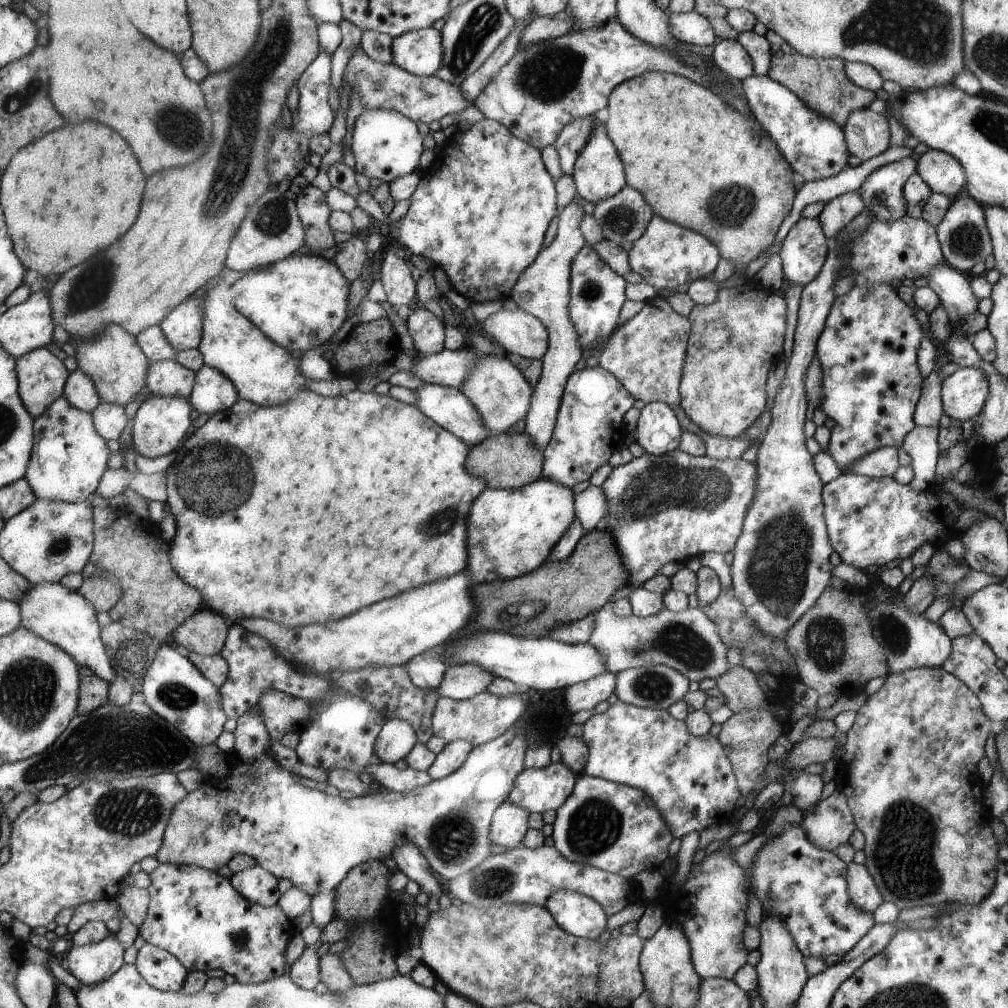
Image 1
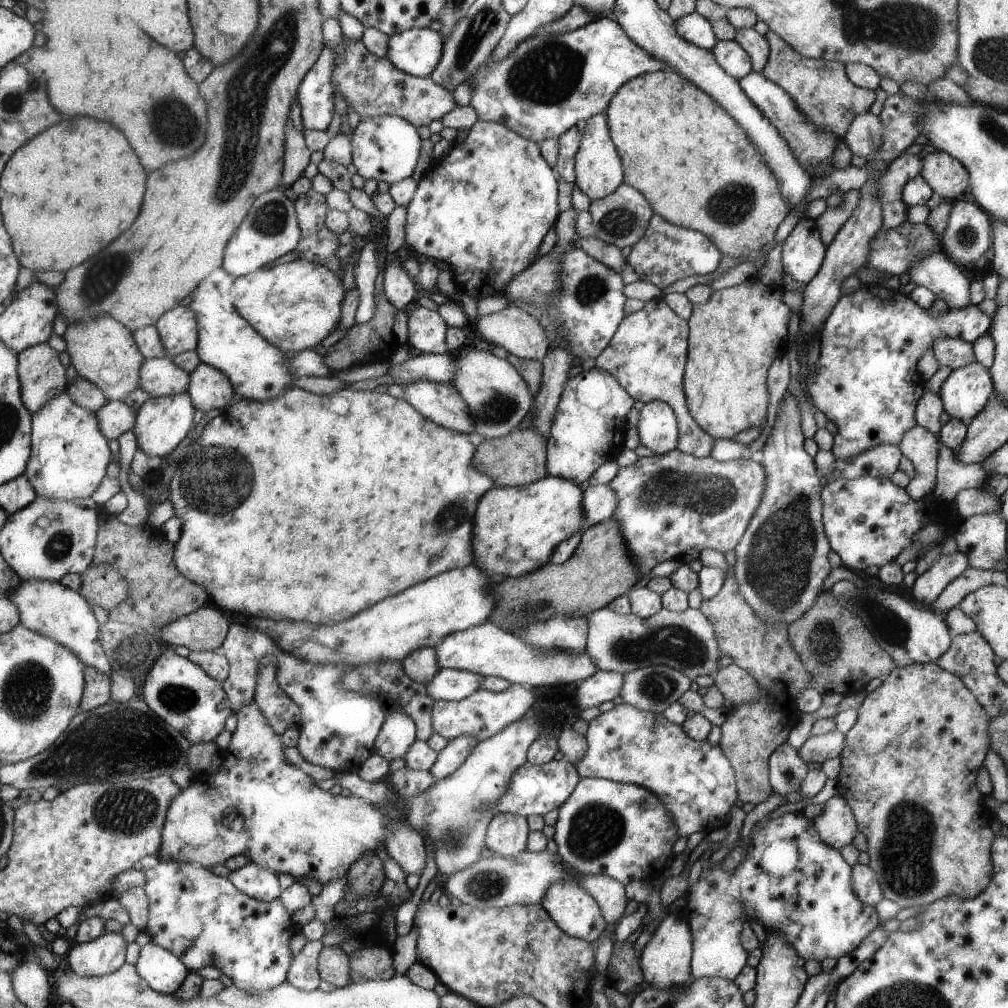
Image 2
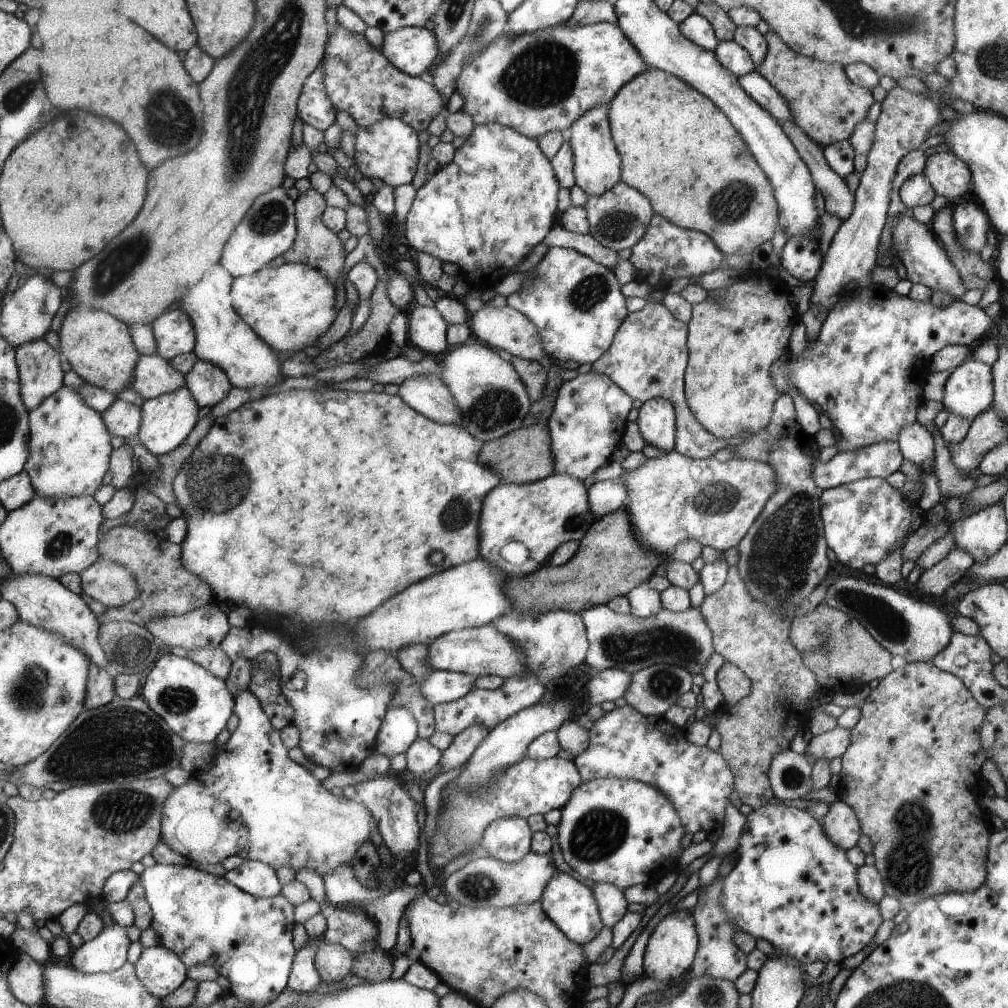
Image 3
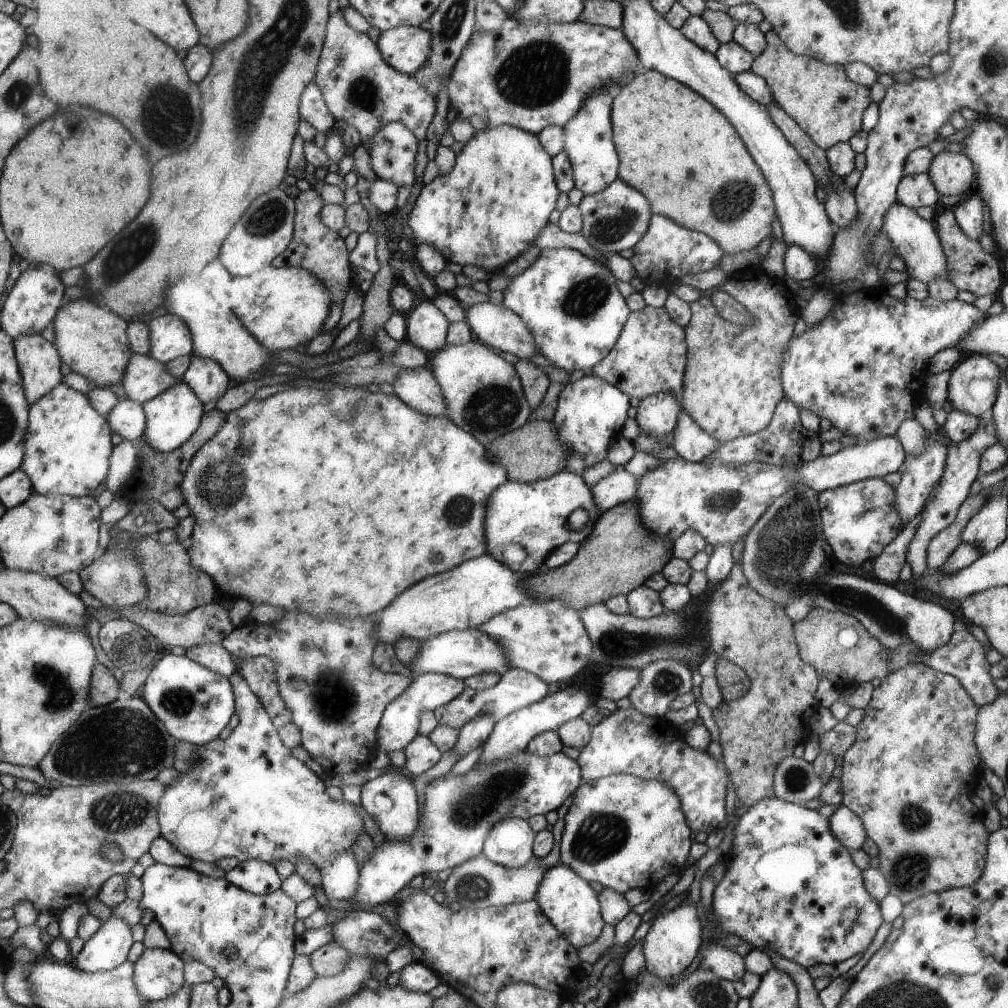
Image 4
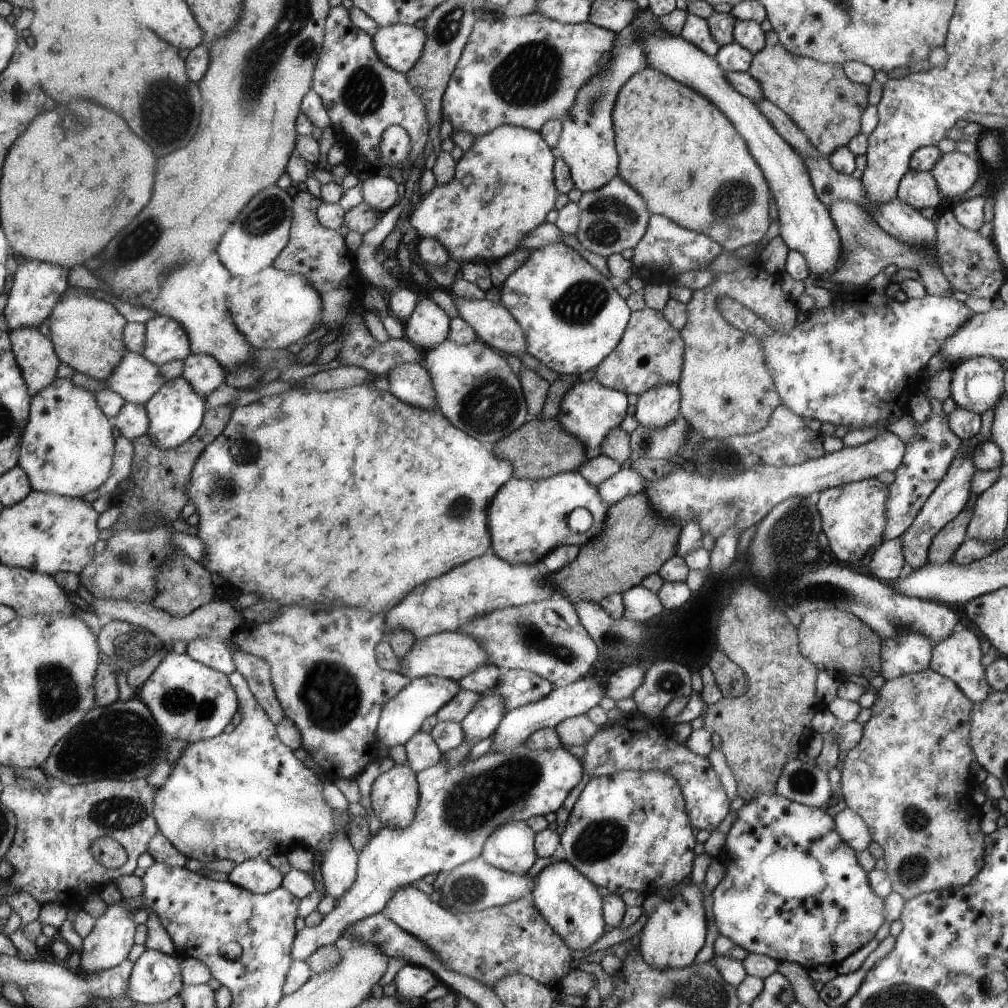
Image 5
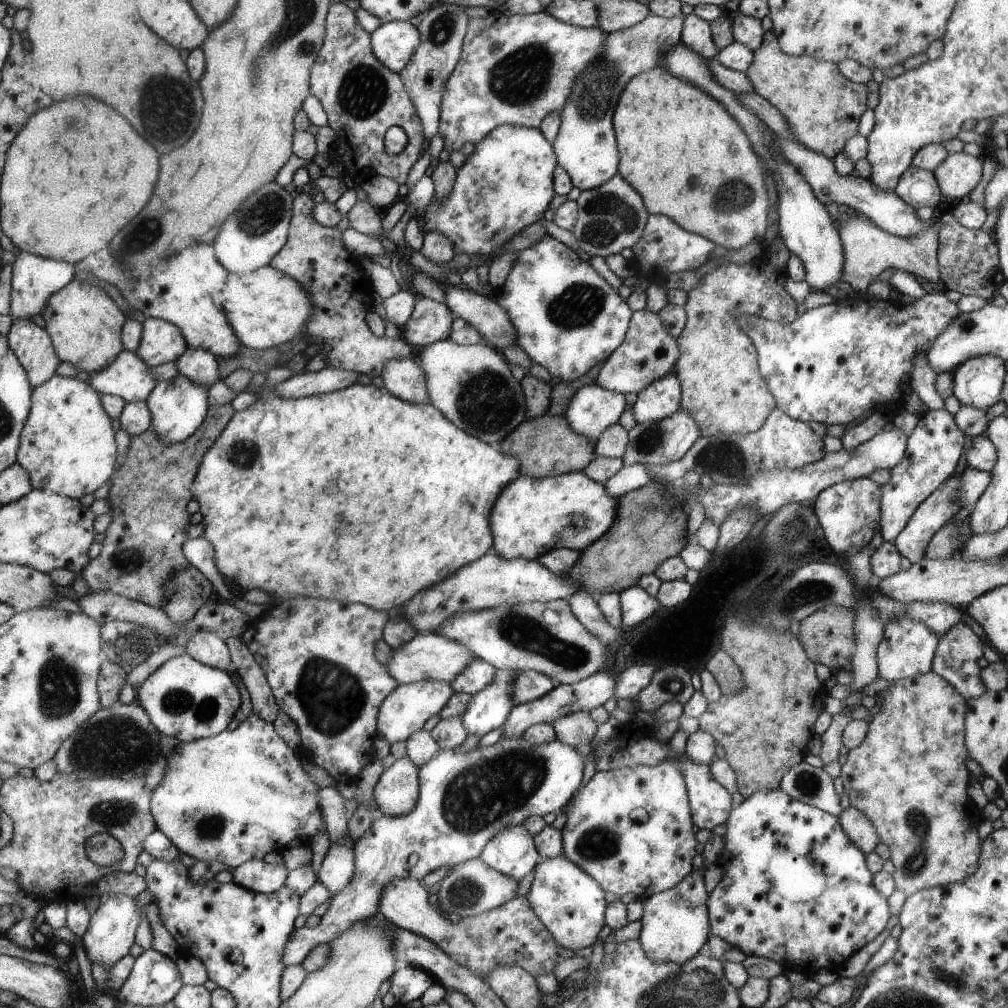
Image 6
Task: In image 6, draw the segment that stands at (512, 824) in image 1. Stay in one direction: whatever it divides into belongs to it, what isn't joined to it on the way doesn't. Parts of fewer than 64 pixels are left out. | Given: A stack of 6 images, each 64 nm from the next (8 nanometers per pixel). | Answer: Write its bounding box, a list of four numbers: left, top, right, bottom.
[478,823,540,880]

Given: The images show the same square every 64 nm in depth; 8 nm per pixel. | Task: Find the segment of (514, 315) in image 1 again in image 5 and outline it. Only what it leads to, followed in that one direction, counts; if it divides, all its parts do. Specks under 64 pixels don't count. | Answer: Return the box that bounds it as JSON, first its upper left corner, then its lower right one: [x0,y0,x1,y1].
[452,294,526,357]

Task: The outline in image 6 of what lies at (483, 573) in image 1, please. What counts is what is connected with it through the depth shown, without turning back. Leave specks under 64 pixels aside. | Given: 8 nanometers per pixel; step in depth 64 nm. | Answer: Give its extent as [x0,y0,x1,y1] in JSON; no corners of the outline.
[490,471,617,560]

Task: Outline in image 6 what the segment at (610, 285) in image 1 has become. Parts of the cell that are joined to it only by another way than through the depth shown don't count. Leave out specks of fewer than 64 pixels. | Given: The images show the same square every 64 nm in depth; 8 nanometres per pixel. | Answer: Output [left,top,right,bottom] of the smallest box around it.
[494,236,631,381]

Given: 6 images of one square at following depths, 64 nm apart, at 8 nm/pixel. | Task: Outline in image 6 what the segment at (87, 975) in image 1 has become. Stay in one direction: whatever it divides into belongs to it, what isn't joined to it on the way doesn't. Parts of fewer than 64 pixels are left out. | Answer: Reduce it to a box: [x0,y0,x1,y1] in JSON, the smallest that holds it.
[83,894,139,967]

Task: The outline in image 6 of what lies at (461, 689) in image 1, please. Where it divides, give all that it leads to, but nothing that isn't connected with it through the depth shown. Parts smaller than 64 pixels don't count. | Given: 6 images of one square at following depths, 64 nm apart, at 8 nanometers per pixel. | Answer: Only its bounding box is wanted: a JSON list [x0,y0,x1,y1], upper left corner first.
[378,680,455,745]

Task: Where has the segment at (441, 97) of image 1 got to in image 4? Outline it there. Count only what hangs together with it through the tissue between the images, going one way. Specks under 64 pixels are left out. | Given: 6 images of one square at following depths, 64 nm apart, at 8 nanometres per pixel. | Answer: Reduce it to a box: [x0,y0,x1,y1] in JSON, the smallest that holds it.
[313,10,436,149]

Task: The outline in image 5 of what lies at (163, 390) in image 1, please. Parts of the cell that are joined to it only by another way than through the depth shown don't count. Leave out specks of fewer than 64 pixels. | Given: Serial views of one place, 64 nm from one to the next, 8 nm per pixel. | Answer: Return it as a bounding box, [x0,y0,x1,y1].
[103,350,165,405]

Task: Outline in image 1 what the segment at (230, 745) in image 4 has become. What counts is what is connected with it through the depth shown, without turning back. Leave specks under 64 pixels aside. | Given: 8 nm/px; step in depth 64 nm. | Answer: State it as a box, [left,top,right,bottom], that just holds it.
[154,708,527,898]

